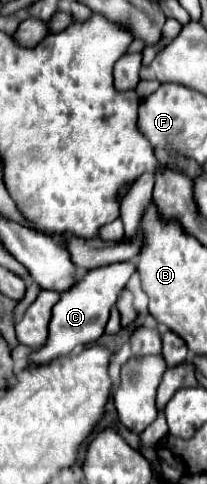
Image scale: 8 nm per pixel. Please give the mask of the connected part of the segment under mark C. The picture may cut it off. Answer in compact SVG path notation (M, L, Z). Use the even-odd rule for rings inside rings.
M114 263L106 267L96 267L88 271L82 279L78 279L70 289L60 293L60 301L52 309L52 319L48 327L48 339L42 347L30 353L28 365L46 365L54 359L66 357L72 351L94 343L102 333L110 317L110 309L118 299L118 293L126 287L130 275L134 273L134 265Z

